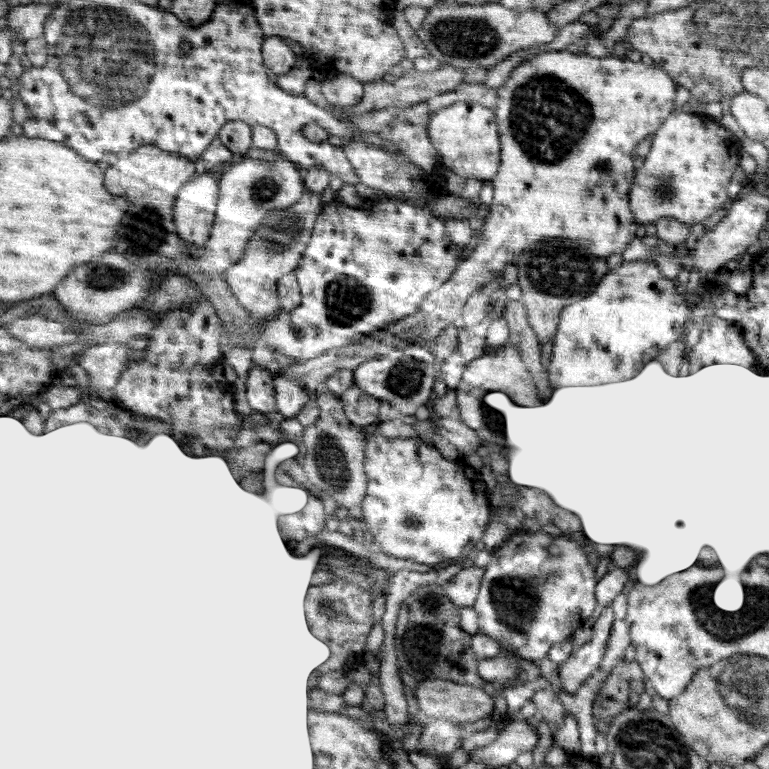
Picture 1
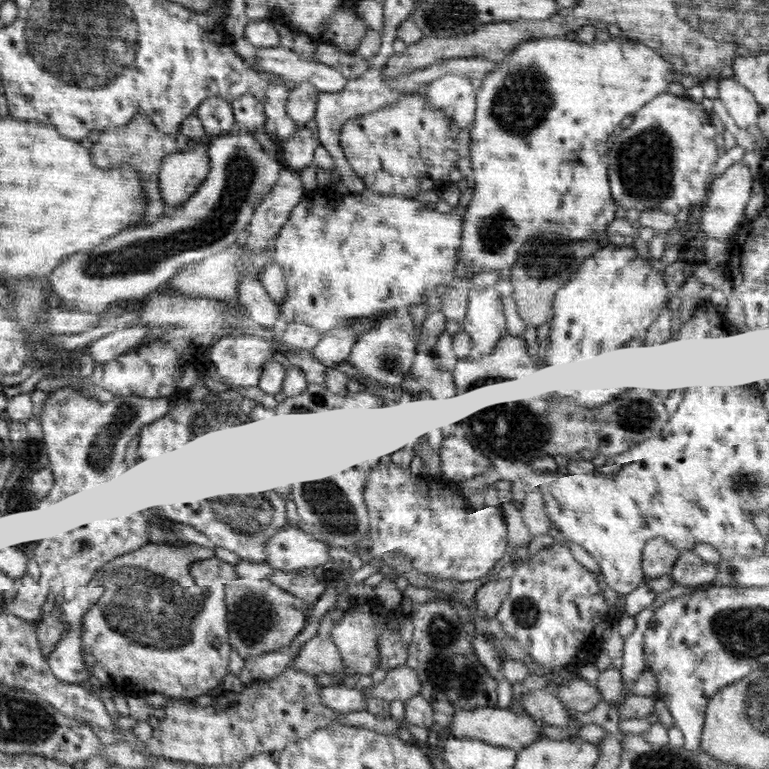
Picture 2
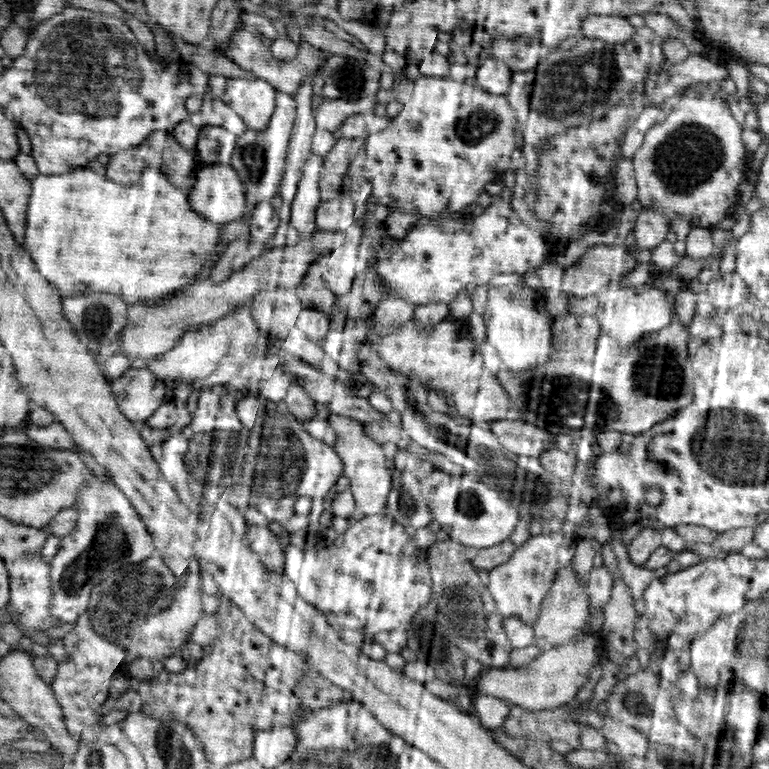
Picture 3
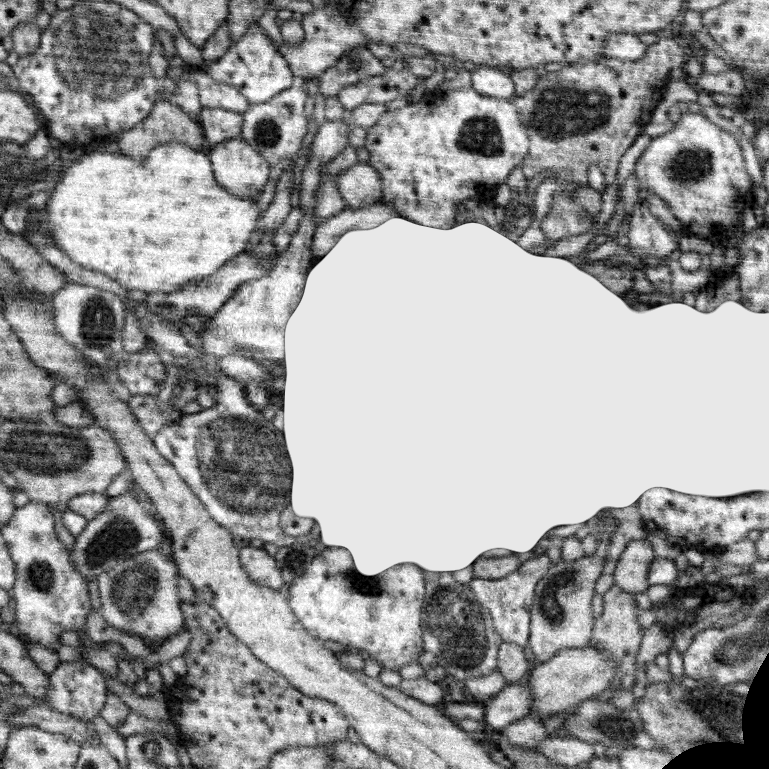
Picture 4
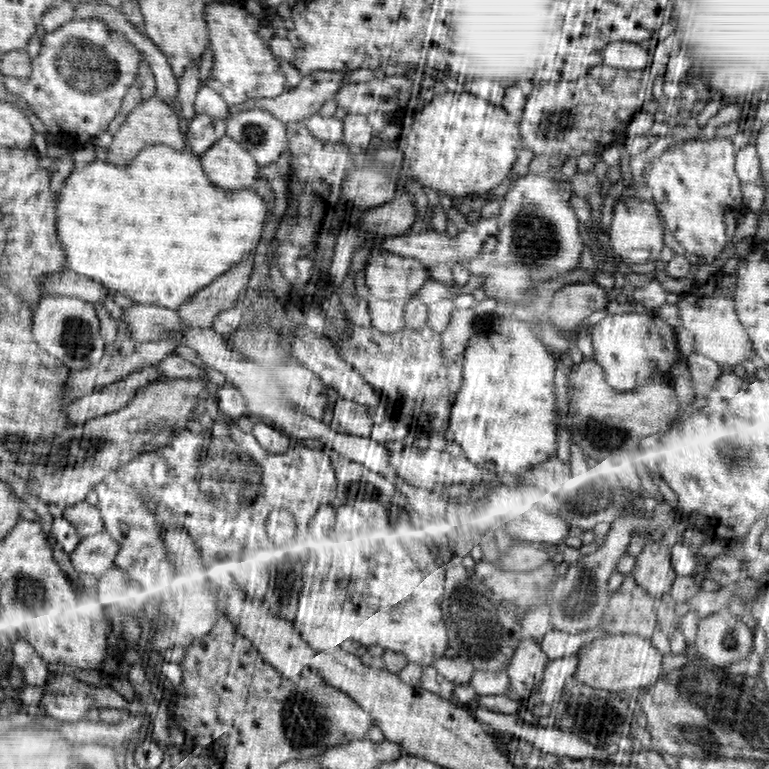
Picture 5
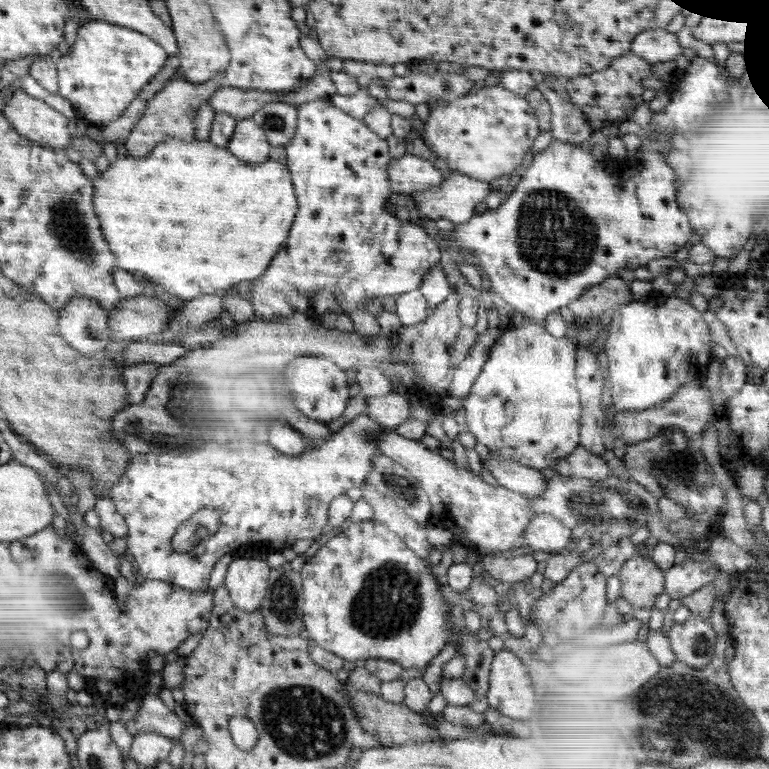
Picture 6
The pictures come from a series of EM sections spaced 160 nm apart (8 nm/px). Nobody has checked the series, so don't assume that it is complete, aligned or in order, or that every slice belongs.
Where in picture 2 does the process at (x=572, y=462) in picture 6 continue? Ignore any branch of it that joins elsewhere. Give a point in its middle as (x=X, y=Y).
(x=458, y=461)

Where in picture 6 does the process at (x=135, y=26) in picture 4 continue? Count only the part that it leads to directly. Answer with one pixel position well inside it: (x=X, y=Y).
(x=109, y=66)

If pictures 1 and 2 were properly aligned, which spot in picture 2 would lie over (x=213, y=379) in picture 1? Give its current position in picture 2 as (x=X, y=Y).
(x=194, y=359)

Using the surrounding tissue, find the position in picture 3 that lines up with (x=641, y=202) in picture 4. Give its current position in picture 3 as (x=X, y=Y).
(x=649, y=186)

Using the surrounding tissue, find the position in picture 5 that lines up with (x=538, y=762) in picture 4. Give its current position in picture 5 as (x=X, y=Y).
(x=556, y=753)

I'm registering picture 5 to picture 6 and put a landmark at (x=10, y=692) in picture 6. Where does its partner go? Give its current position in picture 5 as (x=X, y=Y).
(x=7, y=696)

